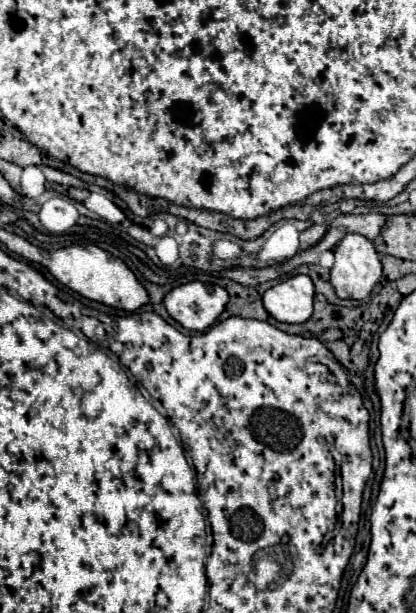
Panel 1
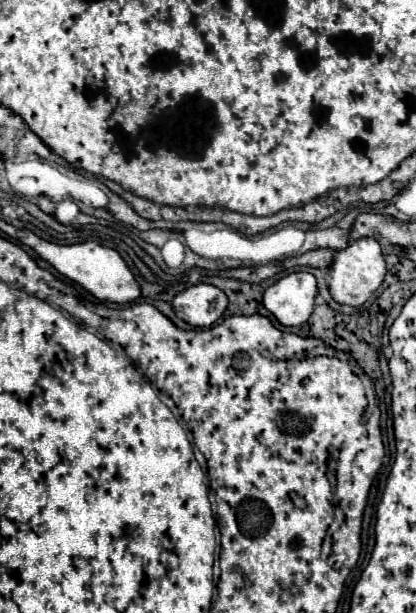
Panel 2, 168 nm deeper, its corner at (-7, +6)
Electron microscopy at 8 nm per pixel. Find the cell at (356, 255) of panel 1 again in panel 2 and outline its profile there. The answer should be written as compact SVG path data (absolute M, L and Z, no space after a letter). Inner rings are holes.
M363 237L351 243L347 249L337 251L335 261L329 269L329 293L333 301L341 305L359 307L371 297L373 291L379 289L379 285L383 283L383 277L385 277L385 257L381 253L381 247L375 239Z

